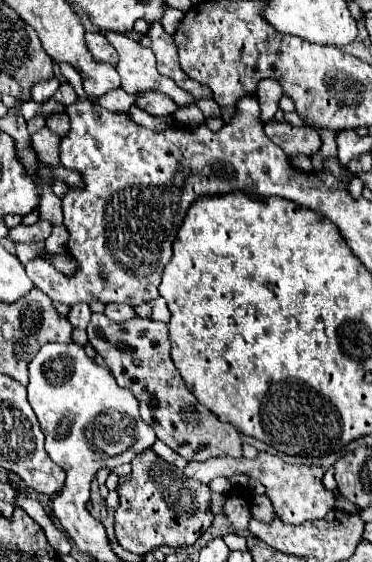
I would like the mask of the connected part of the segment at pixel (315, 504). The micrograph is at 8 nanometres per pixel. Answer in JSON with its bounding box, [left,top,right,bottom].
[184,452,334,524]

